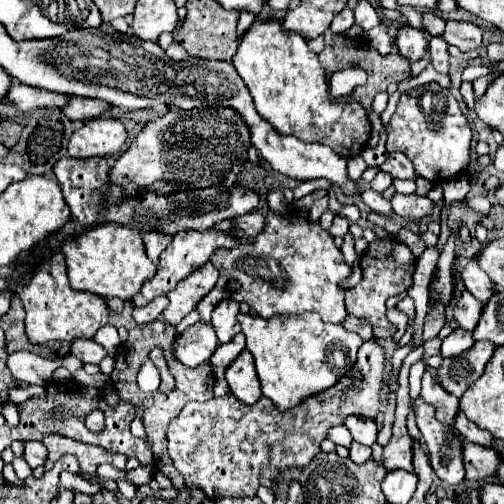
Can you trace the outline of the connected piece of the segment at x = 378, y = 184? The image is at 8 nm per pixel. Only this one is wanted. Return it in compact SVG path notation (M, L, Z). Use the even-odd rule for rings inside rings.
M379 171L379 173L377 173L377 177L371 181L371 189L373 189L373 191L377 191L377 193L383 193L383 191L391 185L391 181L393 181L393 177L391 177L389 173Z

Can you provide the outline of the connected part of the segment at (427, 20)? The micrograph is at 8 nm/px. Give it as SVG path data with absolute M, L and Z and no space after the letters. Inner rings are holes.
M423 11L423 27L429 35L441 35L445 29L445 21L433 11Z

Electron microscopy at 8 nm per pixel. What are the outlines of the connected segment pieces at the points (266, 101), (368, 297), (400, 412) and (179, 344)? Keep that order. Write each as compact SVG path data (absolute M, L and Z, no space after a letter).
M255 21L239 37L233 65L251 91L257 113L281 135L295 135L305 143L325 143L343 157L359 155L367 147L371 135L367 109L357 101L339 103L329 97L317 53L307 47L303 35L283 31L281 21Z
M377 239L373 243L369 243L367 251L359 259L363 279L357 287L353 287L351 291L345 293L347 313L367 319L373 325L373 335L375 337L391 337L397 331L397 327L393 323L389 323L389 319L385 315L385 311L387 311L385 301L389 297L397 295L397 293L407 291L413 285L415 265L417 265L417 257L401 241L395 243L393 239Z
M423 347L413 349L401 365L401 373L399 373L399 389L397 389L397 411L395 411L395 423L393 423L393 435L391 441L383 447L383 467L385 471L395 471L395 469L403 469L403 471L413 471L413 463L411 463L411 439L405 427L405 419L409 413L409 369L415 361L419 361L423 357Z
M195 323L179 333L173 341L173 355L187 367L197 367L207 363L219 341L211 323Z

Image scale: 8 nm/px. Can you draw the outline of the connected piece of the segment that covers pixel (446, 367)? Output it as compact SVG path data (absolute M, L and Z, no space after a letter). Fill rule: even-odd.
M477 341L469 351L459 357L443 359L437 367L437 381L445 391L455 397L461 397L465 389L483 375L487 361L491 359L495 345L489 341Z

